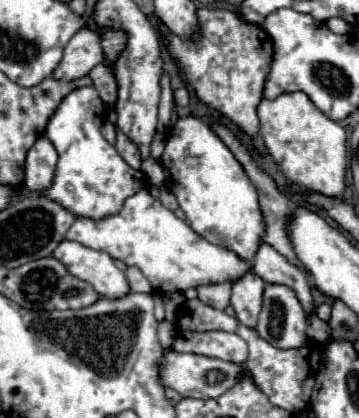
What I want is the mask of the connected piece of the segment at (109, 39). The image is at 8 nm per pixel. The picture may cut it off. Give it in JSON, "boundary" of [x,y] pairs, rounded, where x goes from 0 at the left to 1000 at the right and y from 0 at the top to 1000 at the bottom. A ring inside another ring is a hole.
{"boundary":[[[340,74],[284,79],[284,117],[290,117],[301,156],[312,156],[312,146],[329,136],[334,117],[345,117],[345,98],[351,98],[351,84]]]}

